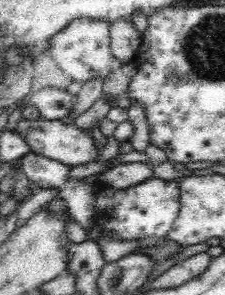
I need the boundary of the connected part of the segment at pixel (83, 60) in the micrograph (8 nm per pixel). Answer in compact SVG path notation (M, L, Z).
M87 18L76 19L51 37L48 49L57 65L71 76L73 81L103 81L118 65L110 50L109 28L107 22Z

